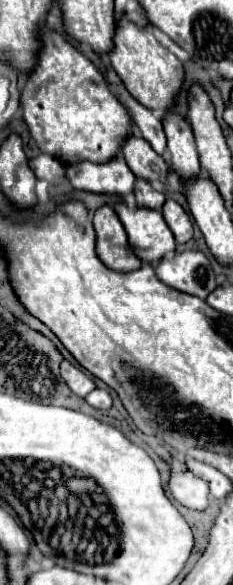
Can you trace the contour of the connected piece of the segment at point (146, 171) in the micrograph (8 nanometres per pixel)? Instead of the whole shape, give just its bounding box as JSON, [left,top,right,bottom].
[122,135,170,183]

